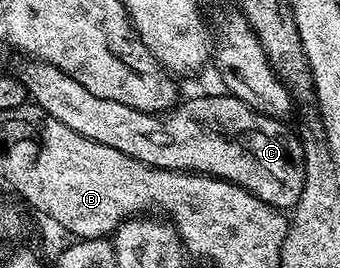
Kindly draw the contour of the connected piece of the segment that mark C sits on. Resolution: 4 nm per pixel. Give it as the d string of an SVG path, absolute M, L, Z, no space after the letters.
M25 62L19 73L19 79L30 94L32 103L37 104L47 114L51 114L51 118L55 118L59 122L63 122L63 126L68 126L70 130L75 130L75 134L83 134L83 138L91 138L91 142L99 142L103 146L111 146L111 150L119 150L123 154L127 154L131 158L135 158L139 162L143 162L152 168L171 168L179 170L183 164L201 164L202 168L213 168L213 176L218 172L229 172L229 176L237 176L237 156L241 156L241 160L245 160L245 188L249 189L253 195L261 192L259 199L262 196L269 196L269 201L277 200L274 208L278 210L292 209L296 196L300 194L301 187L305 181L303 175L303 161L305 152L301 149L301 141L298 140L298 133L288 123L276 120L270 116L264 116L261 112L256 112L251 106L247 106L247 102L243 102L239 98L228 94L220 94L221 96L193 96L190 100L182 99L180 103L169 109L164 114L156 112L144 112L143 110L135 110L131 106L123 106L123 102L111 102L111 98L98 98L96 94L91 94L91 90L87 90L87 86L79 86L79 82L75 82L75 78L69 77L63 71L57 69L53 65L44 64L42 62Z

